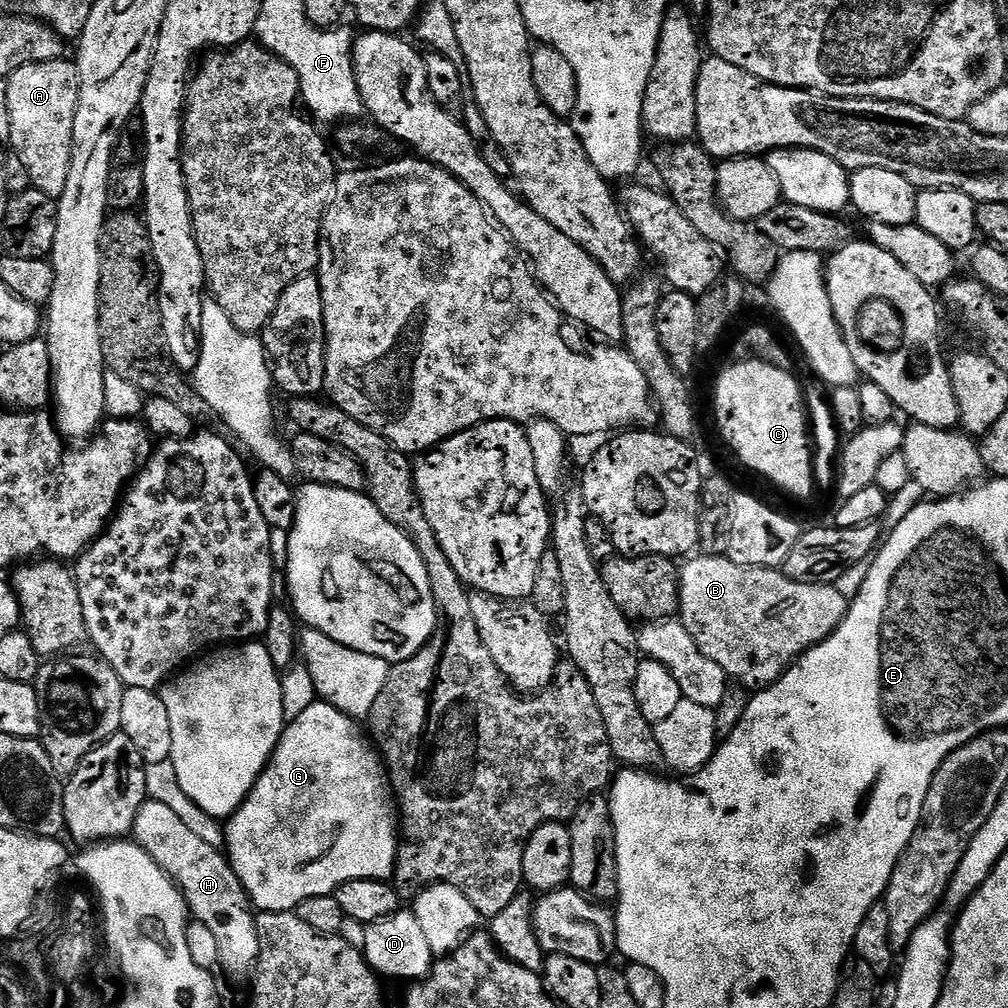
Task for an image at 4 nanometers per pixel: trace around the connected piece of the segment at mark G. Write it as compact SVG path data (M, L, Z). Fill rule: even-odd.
M317 702L310 710L298 714L298 718L285 727L272 757L268 759L268 767L256 780L256 785L250 790L244 804L233 816L227 817L224 829L226 855L234 874L242 882L244 891L253 909L260 912L290 912L296 909L306 898L315 896L331 896L338 886L355 880L388 880L396 867L396 849L398 847L398 816L394 811L394 793L388 778L388 769L376 745L366 735L365 729L360 728L355 719L342 714L334 706Z

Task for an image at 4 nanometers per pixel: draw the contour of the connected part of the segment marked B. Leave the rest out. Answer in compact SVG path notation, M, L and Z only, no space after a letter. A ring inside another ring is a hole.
M696 554L685 559L678 568L678 619L680 623L686 626L690 638L694 638L698 650L702 650L702 654L706 654L706 658L710 658L710 662L718 662L718 666L722 666L722 670L728 675L729 681L736 683L737 680L742 687L752 688L751 690L763 690L770 687L783 676L785 670L797 658L809 652L814 645L821 644L844 620L845 614L848 613L849 603L850 600L838 592L835 584L794 582L790 577L784 575L783 571L774 568L743 568L738 562L728 559L727 555Z

